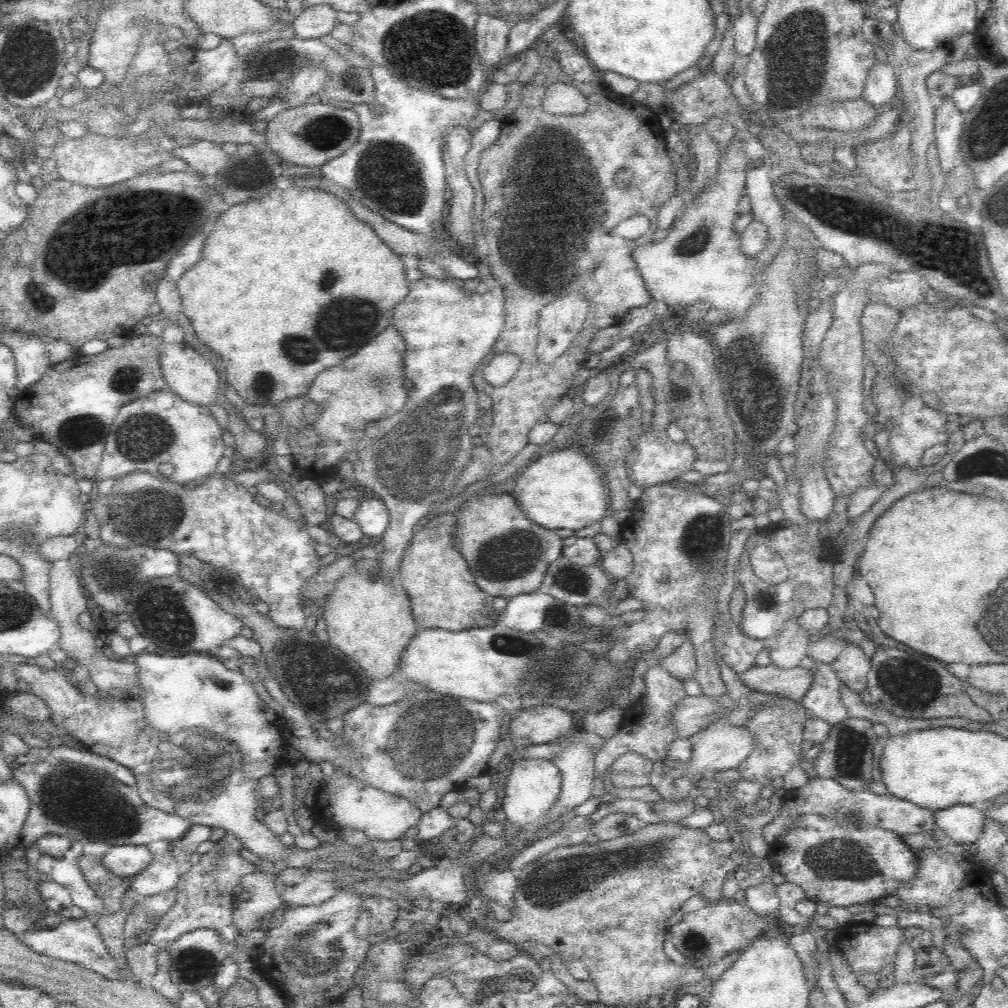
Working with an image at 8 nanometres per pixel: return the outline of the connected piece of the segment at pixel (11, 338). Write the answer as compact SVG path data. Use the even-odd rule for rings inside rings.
M2 329L3 343L6 344L15 358L17 372L16 388L25 390L36 384L51 367L45 340L39 338L20 338L16 332Z

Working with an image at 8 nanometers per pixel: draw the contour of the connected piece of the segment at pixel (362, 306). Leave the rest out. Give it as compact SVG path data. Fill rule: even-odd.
M294 183L286 190L274 188L262 196L256 196L224 209L204 244L200 260L194 266L188 267L188 270L176 281L181 296L181 312L187 316L193 326L192 340L203 350L214 351L220 355L227 372L227 387L234 388L247 404L259 404L262 407L265 404L276 406L286 400L304 396L315 376L322 370L340 364L342 360L352 356L352 352L356 352L383 332L388 324L393 322L394 307L409 291L403 257L392 251L368 223L360 221L354 215L354 211L350 209L347 200L342 198L341 194L331 193L323 188L318 190L306 183Z

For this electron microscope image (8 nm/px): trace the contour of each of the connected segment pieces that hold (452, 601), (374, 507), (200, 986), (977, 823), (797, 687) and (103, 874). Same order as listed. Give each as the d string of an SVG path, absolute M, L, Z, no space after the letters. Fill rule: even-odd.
M453 511L434 516L424 528L417 528L400 560L399 583L406 588L412 614L418 626L460 630L474 626L494 626L500 618L492 606L492 596L484 594L470 574L466 560L454 548L456 517Z
M368 496L367 500L359 502L353 519L366 539L370 536L383 537L383 533L388 527L389 512L380 499Z
M203 928L181 934L168 950L170 952L168 968L172 982L178 985L180 990L188 989L200 993L208 985L212 985L222 961L228 955L232 955L236 949L232 942L220 937L215 930Z
M957 804L935 811L936 827L954 842L973 847L989 818L973 805Z
M770 661L750 666L738 676L740 683L752 691L786 697L794 702L800 702L814 680L814 675L800 666L781 668Z
M83 853L75 861L88 884L104 901L104 907L106 907L104 913L115 913L117 910L121 910L122 898L130 889L132 877L120 877L110 872L101 863L100 855Z

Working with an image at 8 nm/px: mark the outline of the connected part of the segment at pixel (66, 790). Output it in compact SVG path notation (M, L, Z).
M47 756L42 762L27 762L14 765L13 779L17 780L26 791L29 800L26 822L20 832L21 844L26 848L34 844L42 835L67 836L72 840L90 842L108 842L112 846L131 844L138 846L157 847L176 840L186 834L191 824L176 814L168 814L157 808L148 807L142 800L136 785L131 787L116 780L104 769L92 766L57 760Z

